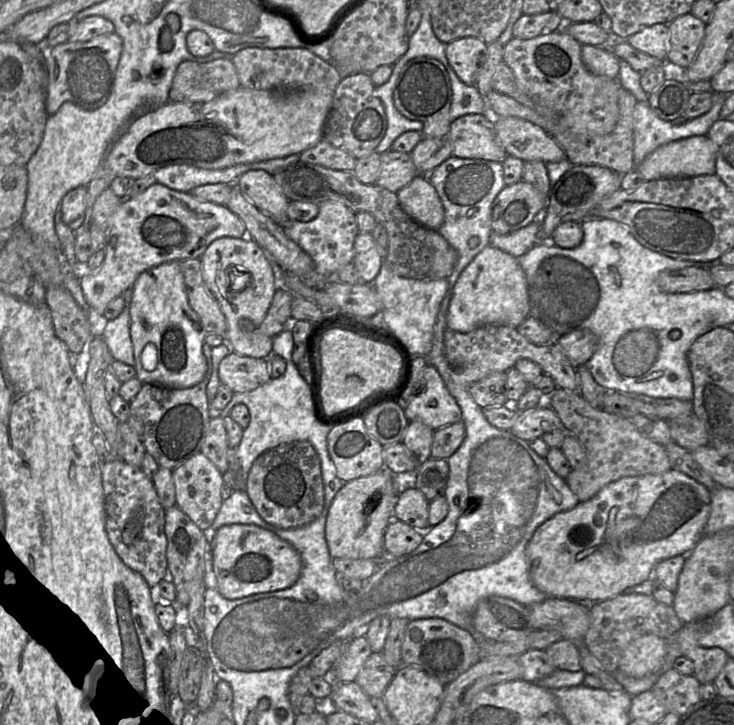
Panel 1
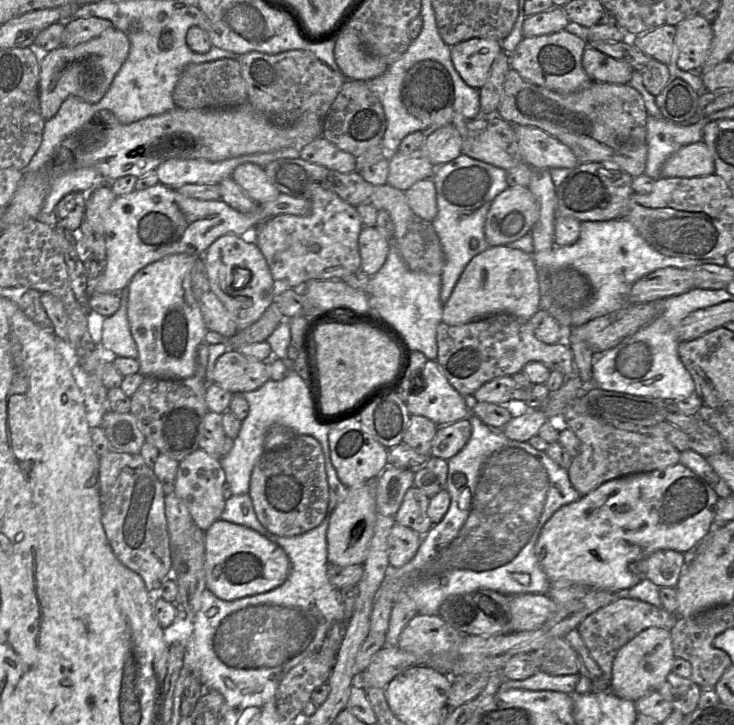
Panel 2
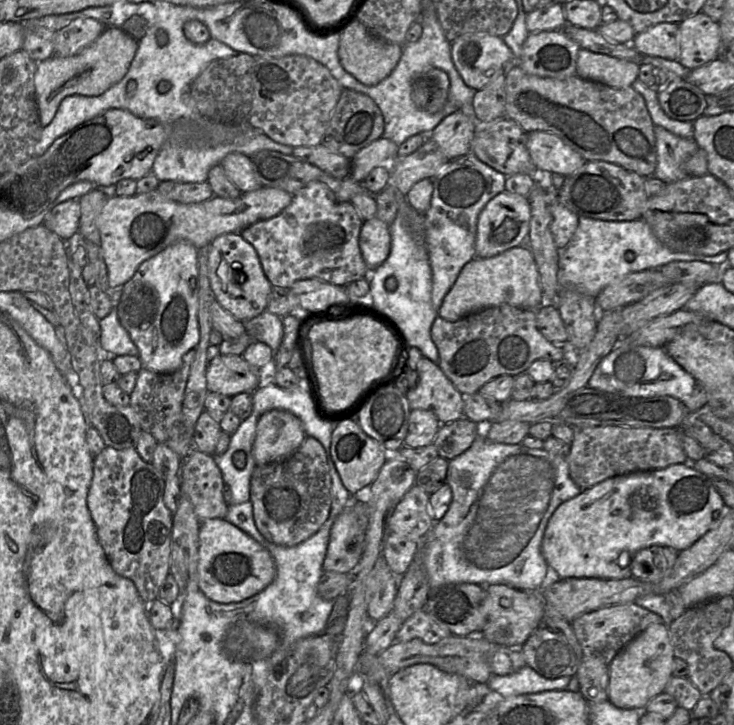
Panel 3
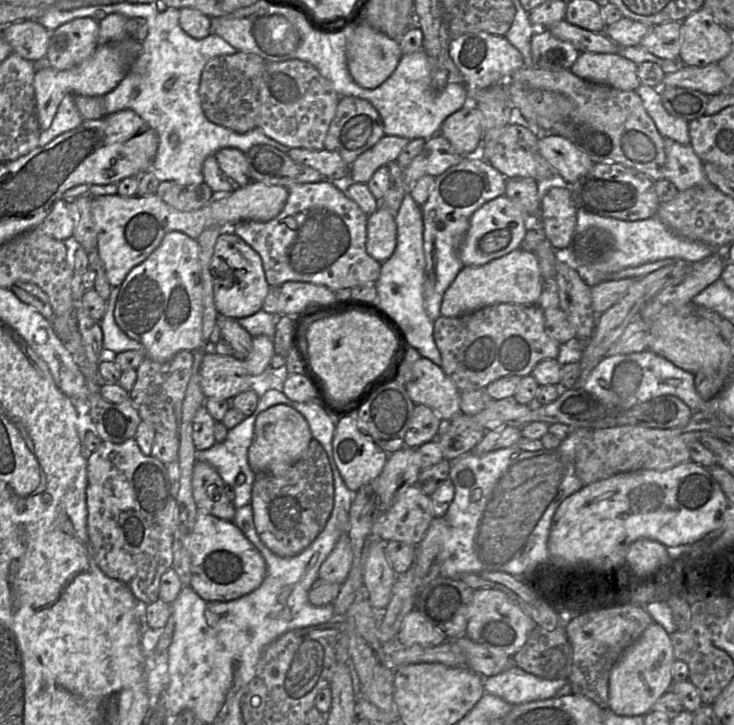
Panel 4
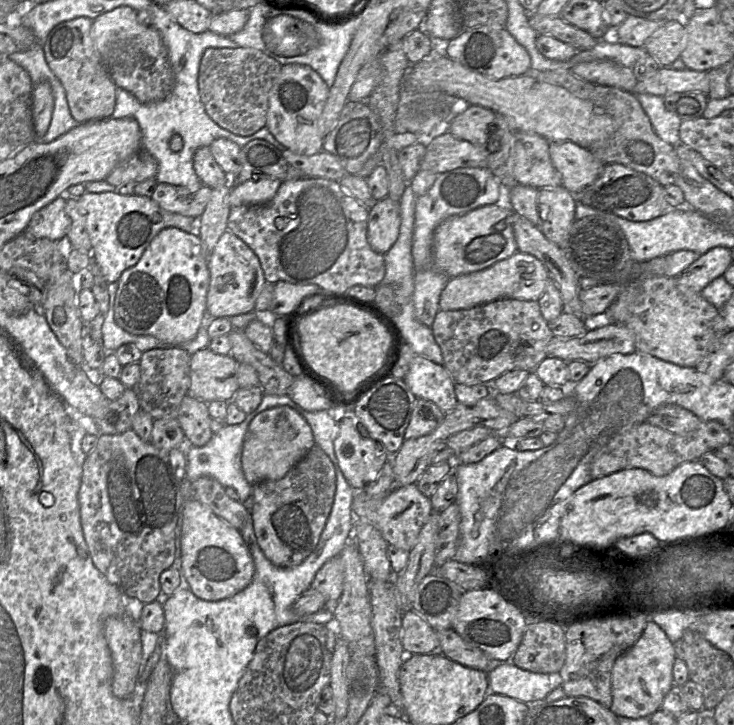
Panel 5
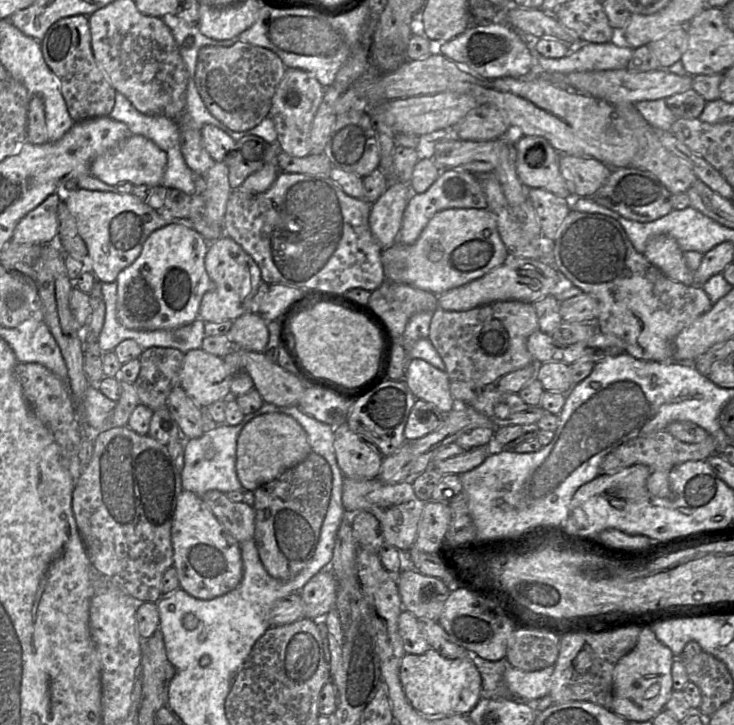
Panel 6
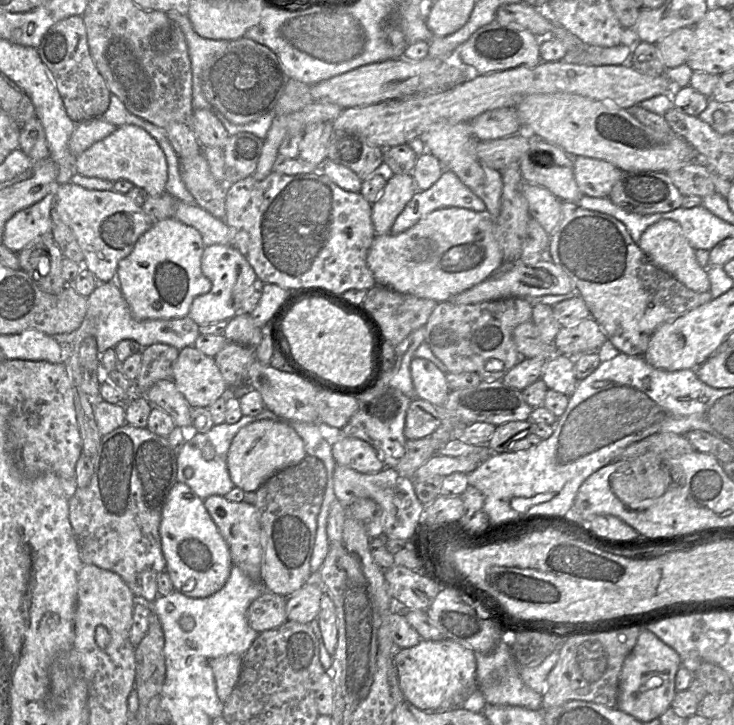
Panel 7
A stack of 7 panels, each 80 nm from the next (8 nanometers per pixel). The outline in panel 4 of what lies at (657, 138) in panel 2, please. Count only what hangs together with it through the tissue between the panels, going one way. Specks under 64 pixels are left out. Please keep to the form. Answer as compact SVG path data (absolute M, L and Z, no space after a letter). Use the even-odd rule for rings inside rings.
M663 138L666 153L665 177L679 191L711 184L703 170L703 162L693 148L672 139Z

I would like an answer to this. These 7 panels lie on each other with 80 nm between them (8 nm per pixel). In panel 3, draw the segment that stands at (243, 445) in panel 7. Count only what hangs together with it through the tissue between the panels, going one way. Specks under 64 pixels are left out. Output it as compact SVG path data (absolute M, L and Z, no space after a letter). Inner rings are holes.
M270 410L257 422L252 454L257 465L282 461L291 456L306 438L301 420L285 410Z

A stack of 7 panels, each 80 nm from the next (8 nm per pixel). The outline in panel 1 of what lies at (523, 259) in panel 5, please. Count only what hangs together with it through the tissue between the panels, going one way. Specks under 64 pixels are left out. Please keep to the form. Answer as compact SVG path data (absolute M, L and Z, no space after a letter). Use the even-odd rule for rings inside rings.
M491 245L464 268L454 285L447 312L447 327L467 333L485 325L516 328L530 313L527 280L517 258Z

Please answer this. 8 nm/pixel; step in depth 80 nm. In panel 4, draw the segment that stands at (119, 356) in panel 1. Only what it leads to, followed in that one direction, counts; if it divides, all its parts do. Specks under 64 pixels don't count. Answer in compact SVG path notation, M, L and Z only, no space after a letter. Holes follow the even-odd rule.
M112 287L106 303L106 313L100 320L103 332L103 348L120 353L127 350L135 350L141 355L146 355L145 347L138 341L131 339L118 326L114 318L114 309L120 287Z

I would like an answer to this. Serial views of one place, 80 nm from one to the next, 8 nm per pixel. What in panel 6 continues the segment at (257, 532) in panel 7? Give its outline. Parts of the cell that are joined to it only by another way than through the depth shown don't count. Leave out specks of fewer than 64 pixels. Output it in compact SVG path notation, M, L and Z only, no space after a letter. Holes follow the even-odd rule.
M210 490L199 497L238 543L254 539L255 510L252 506L243 501L233 502L218 490Z

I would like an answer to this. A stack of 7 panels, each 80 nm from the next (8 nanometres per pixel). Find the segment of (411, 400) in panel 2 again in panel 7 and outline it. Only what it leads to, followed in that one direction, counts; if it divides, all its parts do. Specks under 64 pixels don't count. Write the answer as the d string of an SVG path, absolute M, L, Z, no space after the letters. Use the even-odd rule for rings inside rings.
M418 357L412 359L410 372L416 397L442 408L450 392L446 374L430 360Z

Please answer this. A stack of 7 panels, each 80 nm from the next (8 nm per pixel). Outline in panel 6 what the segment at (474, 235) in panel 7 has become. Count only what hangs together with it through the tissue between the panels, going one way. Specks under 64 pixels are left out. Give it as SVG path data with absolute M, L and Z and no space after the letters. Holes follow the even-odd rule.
M488 208L439 211L429 220L415 243L395 242L381 251L386 280L408 284L437 296L484 276L509 258L498 233L496 216Z

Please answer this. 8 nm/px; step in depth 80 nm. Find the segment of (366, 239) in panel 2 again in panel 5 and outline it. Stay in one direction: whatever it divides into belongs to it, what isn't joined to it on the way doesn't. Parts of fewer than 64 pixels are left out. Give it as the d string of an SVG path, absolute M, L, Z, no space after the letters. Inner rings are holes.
M386 197L369 208L367 240L377 253L385 255L398 239L400 203Z

